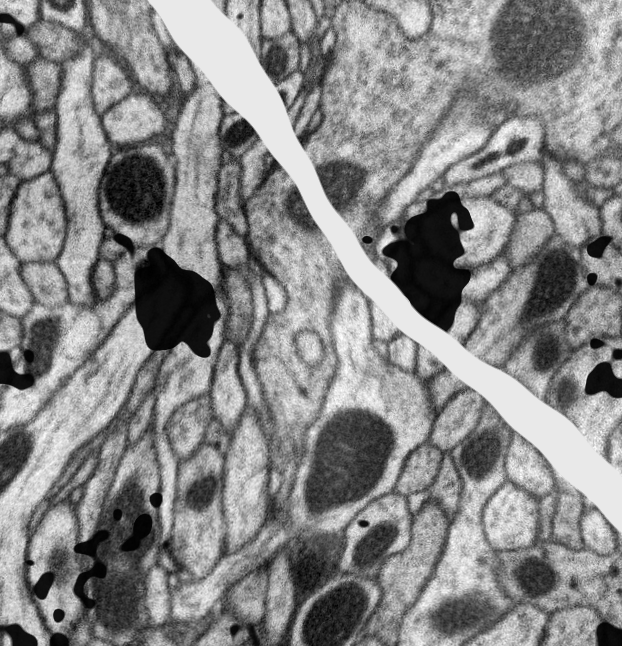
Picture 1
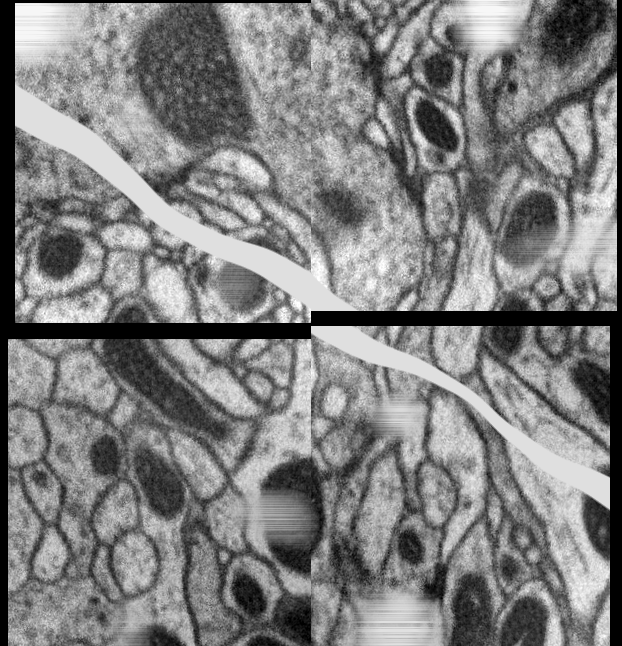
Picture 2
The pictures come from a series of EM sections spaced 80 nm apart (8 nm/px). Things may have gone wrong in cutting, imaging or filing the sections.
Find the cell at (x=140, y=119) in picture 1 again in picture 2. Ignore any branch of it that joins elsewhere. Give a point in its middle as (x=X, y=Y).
(x=545, y=147)

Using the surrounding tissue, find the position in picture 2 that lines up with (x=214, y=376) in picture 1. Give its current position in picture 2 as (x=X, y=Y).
(x=427, y=447)

